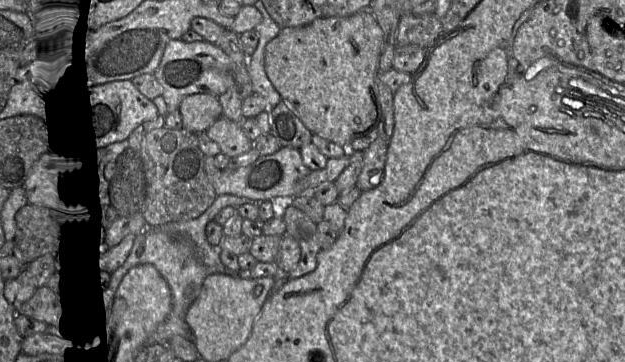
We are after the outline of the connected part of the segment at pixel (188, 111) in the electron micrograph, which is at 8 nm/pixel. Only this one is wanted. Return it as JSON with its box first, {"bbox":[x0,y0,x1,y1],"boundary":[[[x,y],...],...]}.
{"bbox":[179,93,223,134],"boundary":[[[207,93],[185,96],[179,103],[179,111],[183,128],[195,134],[205,132],[223,116],[218,97]]]}

